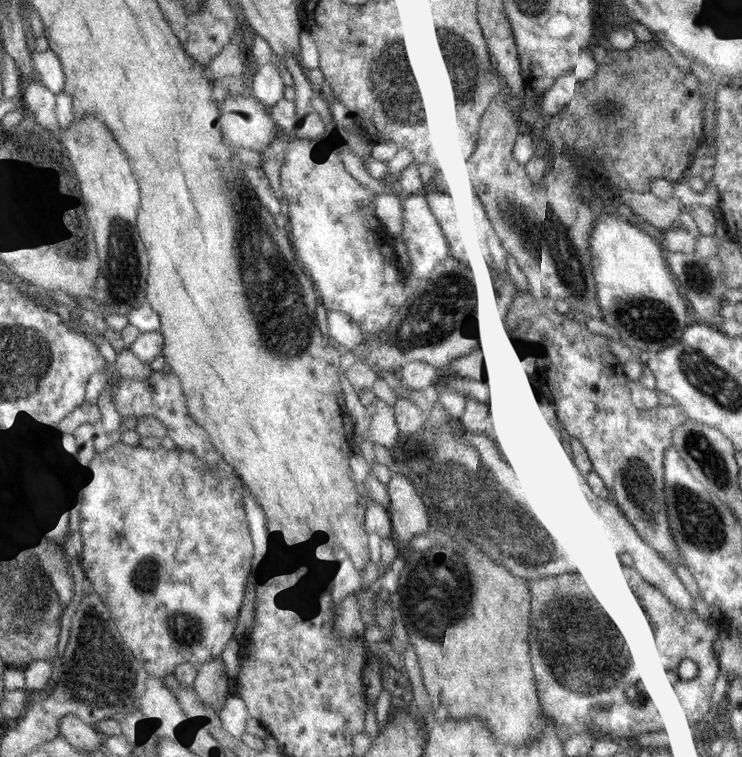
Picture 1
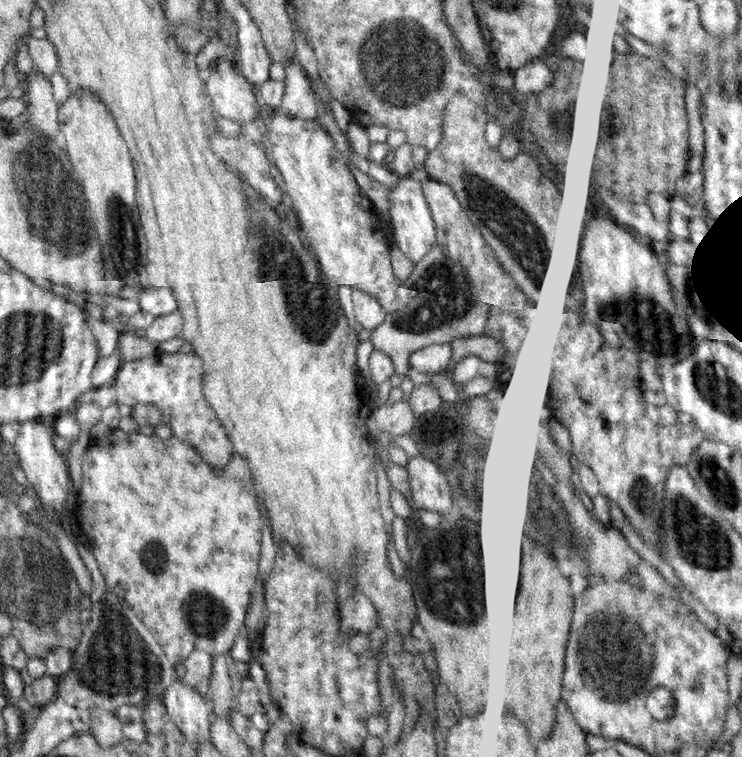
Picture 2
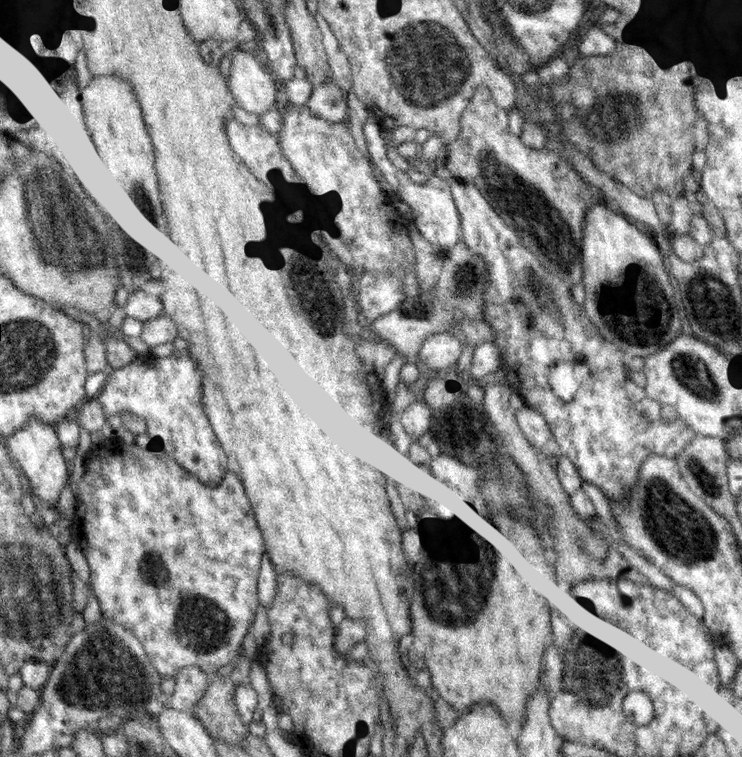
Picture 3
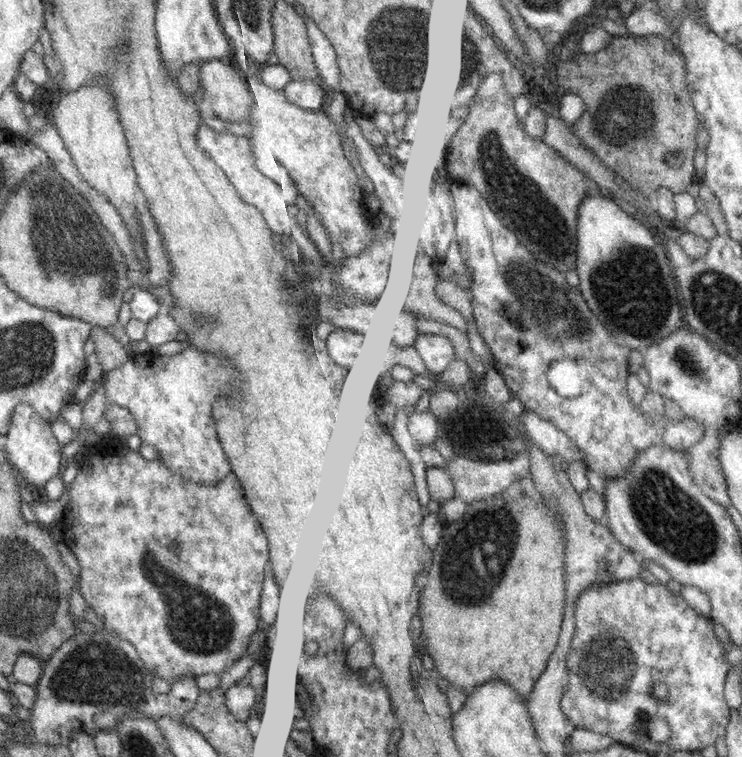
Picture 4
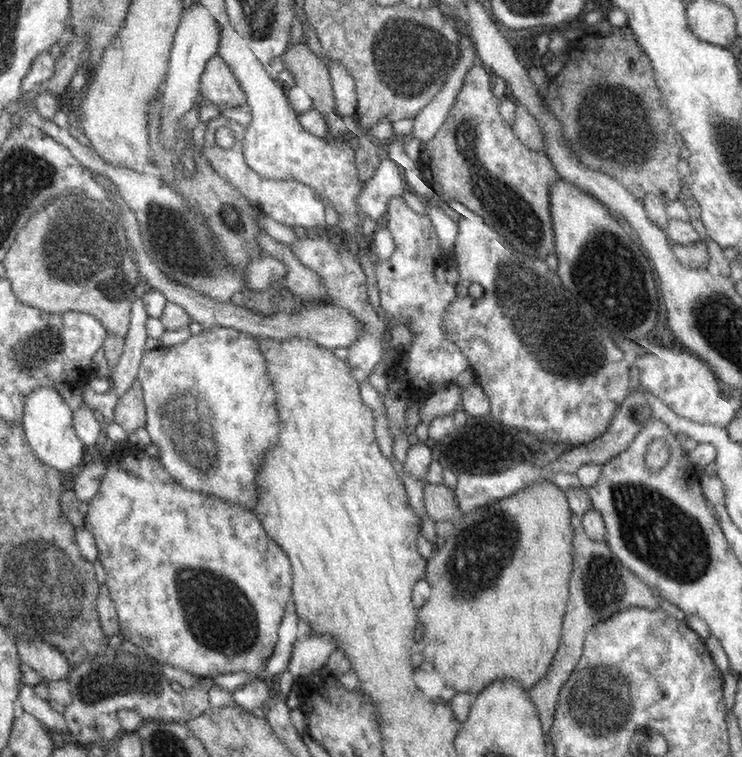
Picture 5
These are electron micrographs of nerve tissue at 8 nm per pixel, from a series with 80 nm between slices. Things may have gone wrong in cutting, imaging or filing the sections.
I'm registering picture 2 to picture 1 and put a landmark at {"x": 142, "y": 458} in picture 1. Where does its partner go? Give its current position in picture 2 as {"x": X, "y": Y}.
{"x": 145, "y": 443}

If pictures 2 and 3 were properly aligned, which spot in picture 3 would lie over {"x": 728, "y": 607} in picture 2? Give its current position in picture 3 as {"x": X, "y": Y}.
{"x": 714, "y": 597}

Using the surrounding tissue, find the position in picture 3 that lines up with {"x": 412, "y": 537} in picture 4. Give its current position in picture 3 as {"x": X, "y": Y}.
{"x": 393, "y": 552}

